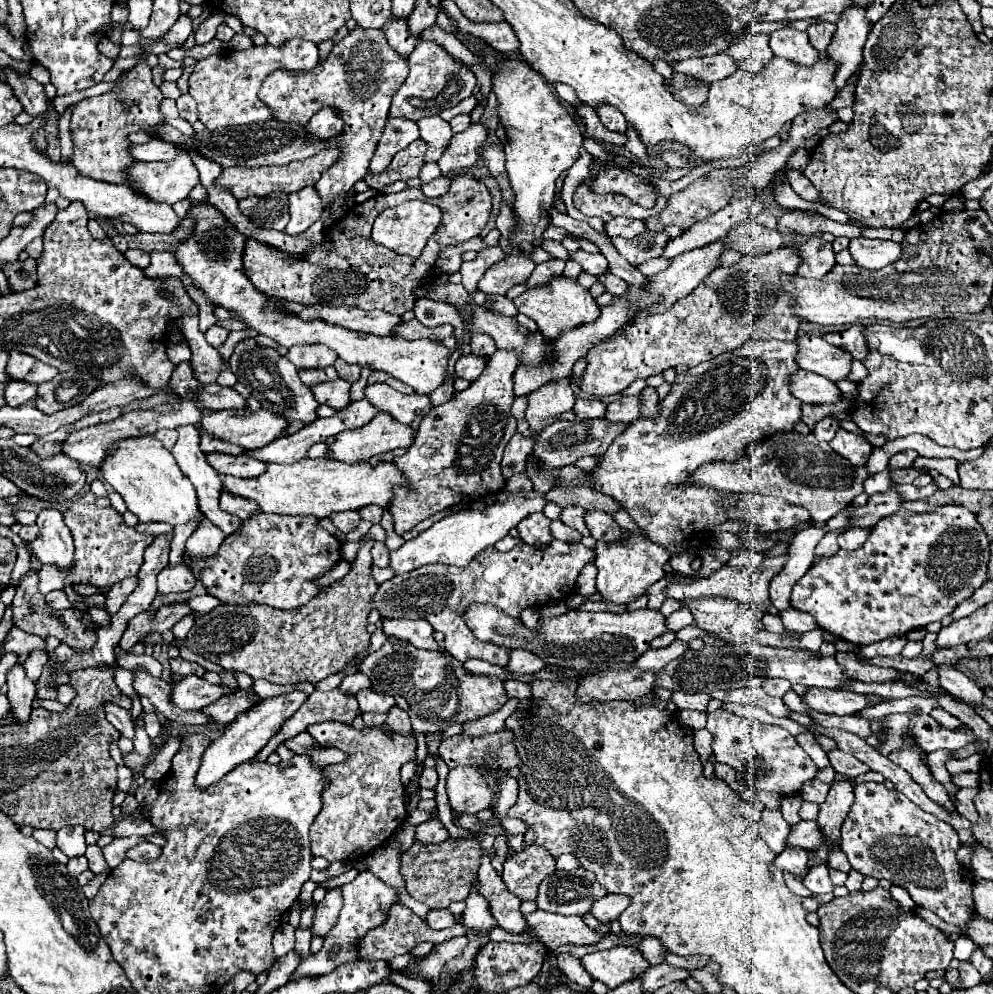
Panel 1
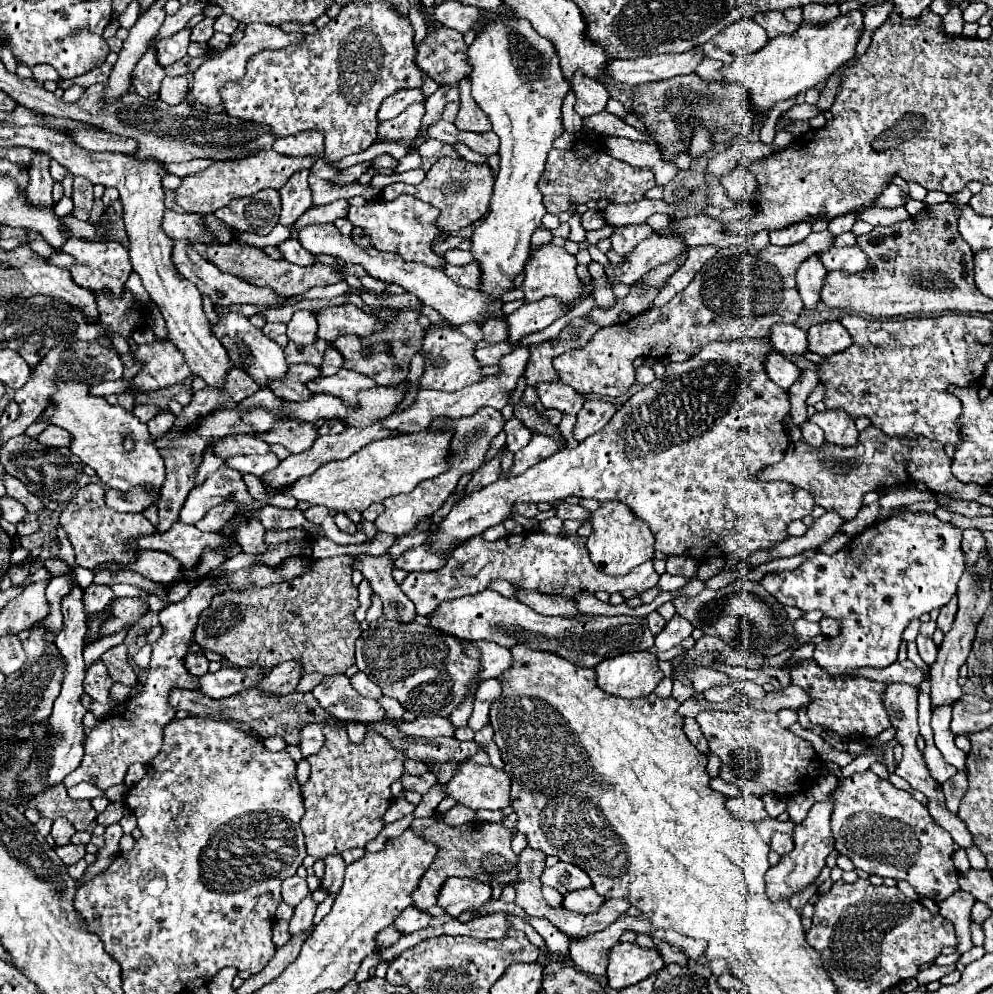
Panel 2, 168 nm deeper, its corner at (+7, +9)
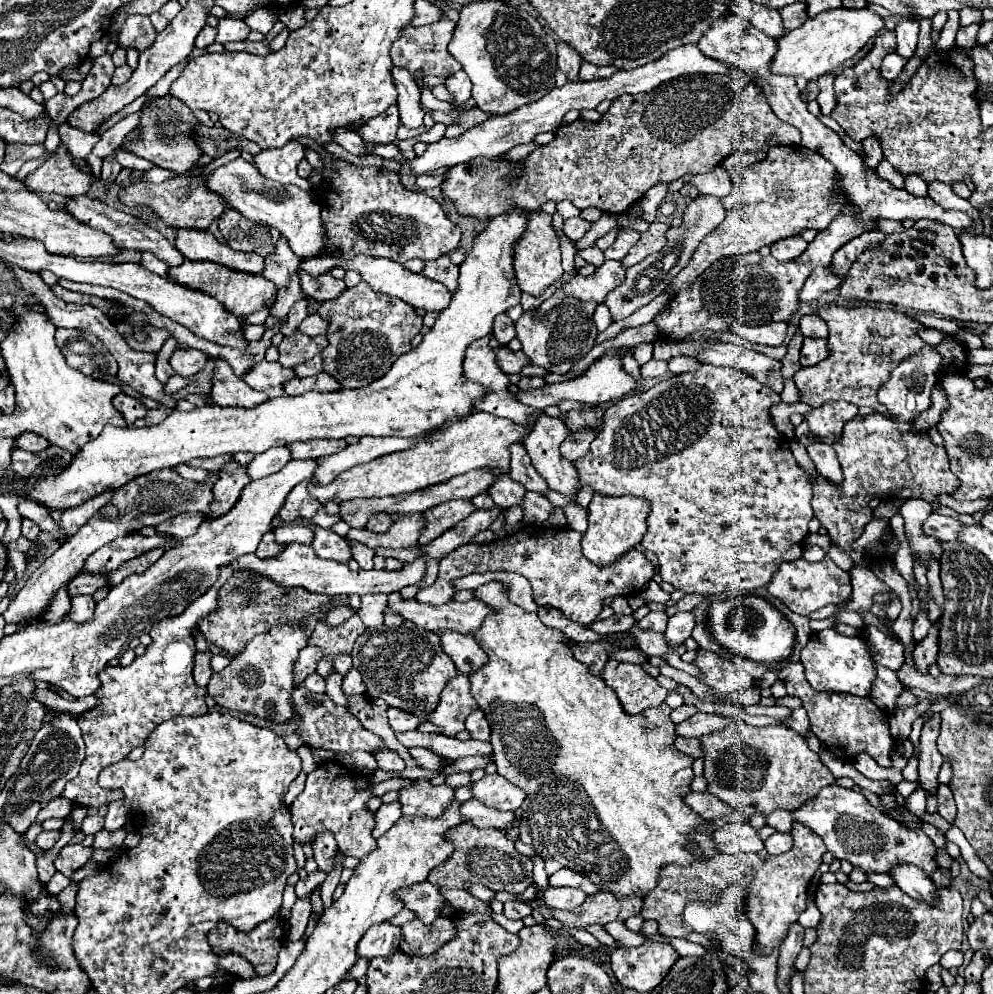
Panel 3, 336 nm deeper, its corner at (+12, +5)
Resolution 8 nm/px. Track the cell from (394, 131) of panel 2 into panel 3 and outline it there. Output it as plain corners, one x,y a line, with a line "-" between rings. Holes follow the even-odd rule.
392,67
392,81
398,91
398,109
400,109
400,121
408,129
418,129
424,119
424,111
420,109
420,89
412,75
408,75
408,69
404,67

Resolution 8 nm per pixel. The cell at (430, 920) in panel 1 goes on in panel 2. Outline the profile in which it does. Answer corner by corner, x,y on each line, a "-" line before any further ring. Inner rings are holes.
407,907
395,921
393,925
403,933
403,935
409,935
413,931
419,931
419,929
425,929
429,923
431,923
433,915
429,915
427,911
423,909
417,909
417,907

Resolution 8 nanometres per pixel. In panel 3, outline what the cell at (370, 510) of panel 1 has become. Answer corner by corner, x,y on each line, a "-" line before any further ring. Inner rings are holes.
374,515
372,521
368,521
368,529
374,533
384,533
390,527
390,517
388,515

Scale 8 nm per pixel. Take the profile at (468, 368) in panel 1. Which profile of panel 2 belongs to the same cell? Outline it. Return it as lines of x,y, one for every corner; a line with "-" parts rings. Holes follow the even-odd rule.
479,341
475,345
475,359
479,361
479,365
497,365
499,359
503,355
507,355
509,351
513,351
513,347
509,347
509,343
485,343
485,341

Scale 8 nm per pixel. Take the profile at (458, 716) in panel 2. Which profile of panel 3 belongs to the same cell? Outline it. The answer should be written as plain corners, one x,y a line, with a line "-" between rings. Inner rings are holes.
436,631
436,633
440,637
444,653
454,661
458,671
470,673
476,667
482,667
486,663
484,651
480,651
472,635
462,635
456,631

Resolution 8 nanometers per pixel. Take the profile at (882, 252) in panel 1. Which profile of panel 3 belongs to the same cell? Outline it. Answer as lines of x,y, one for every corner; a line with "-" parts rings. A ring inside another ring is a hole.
816,267
816,271
812,271
812,275
806,279
798,301
800,303
810,303
816,301
822,293
832,291
836,285
840,285
840,279
836,279
836,275
832,275
832,271
828,267

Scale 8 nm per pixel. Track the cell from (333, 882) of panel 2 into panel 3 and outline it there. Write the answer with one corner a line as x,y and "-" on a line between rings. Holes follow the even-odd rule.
320,831
312,843
314,847
314,859
318,863
318,869
324,869
326,873
332,871
334,865
334,855
336,855
336,839
330,831

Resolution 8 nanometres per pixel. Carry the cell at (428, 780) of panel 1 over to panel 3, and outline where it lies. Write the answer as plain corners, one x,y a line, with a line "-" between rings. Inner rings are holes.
374,749
372,755
374,755
378,767
384,769
384,771
400,773
400,771
406,769
406,763
404,763
404,761
402,761
394,751
390,751
390,749

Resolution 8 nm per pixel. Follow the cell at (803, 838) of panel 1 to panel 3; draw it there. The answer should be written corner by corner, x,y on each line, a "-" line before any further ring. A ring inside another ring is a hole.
748,823
720,829
712,835
712,841
716,843
718,853
726,853
726,855
758,853
764,849
764,843
760,841
758,833

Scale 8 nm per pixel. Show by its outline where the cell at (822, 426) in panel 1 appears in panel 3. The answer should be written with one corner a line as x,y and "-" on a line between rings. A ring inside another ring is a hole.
814,443
812,447
808,447
808,455
812,457
814,465
816,465
816,471
828,479
830,483
838,485
842,483
842,469
840,469
840,463
838,463
838,457
836,457
836,451
832,449
832,445
824,445
824,443

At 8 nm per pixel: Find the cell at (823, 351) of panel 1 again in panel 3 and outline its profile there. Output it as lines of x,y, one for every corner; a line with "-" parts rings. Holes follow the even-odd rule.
732,321
732,331
742,335
744,339
752,341
752,343
762,343
762,345
772,345
772,347
778,347
784,343
786,339
786,329
788,329
788,323
780,321
780,323
766,323
766,325
758,325
758,327
748,327
744,323
738,323
738,321

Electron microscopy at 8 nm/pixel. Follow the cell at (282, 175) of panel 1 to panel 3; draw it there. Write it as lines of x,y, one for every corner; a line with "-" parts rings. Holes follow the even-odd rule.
172,177
160,185
154,185
154,183
132,183
124,189
120,189
118,193
118,199
126,205
126,207
144,207
144,209
150,209
152,213
156,213
168,227
174,227
174,229
200,229
200,231
206,231
210,227
210,223
214,219
218,219
222,215
224,209
224,203
220,203
220,199
216,199
216,195
208,195
208,191
204,191
204,183
200,183
200,179
196,177

